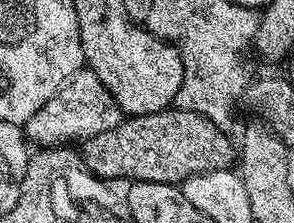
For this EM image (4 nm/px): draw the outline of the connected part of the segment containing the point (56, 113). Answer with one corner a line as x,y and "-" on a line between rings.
88,68
77,70
58,91
24,124
24,133
31,143
38,148
58,148
63,144
74,144
92,136
100,136
100,132
108,132
121,124
124,115
116,100
112,100
112,92
100,84
100,80

